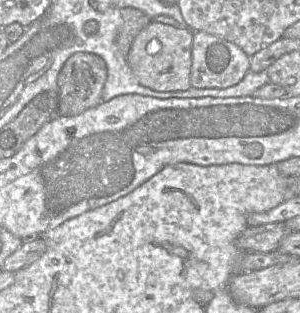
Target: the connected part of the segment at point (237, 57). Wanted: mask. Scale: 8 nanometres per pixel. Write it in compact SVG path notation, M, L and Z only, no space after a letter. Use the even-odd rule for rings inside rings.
M206 32L193 33L190 83L195 88L228 88L238 84L250 70L250 56L234 43Z

